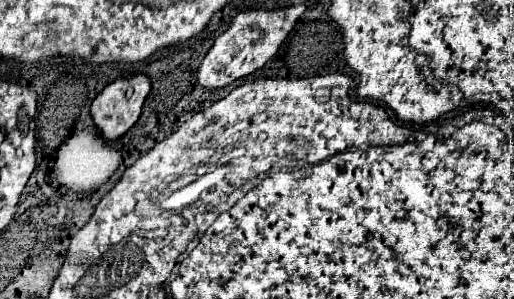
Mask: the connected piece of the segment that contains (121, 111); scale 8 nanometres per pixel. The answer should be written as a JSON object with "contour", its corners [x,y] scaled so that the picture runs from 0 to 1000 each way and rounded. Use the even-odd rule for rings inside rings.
{"contour":[[[282,251],[228,264],[208,284],[177,344],[177,391],[204,472],[232,472],[270,398],[294,284]]]}

